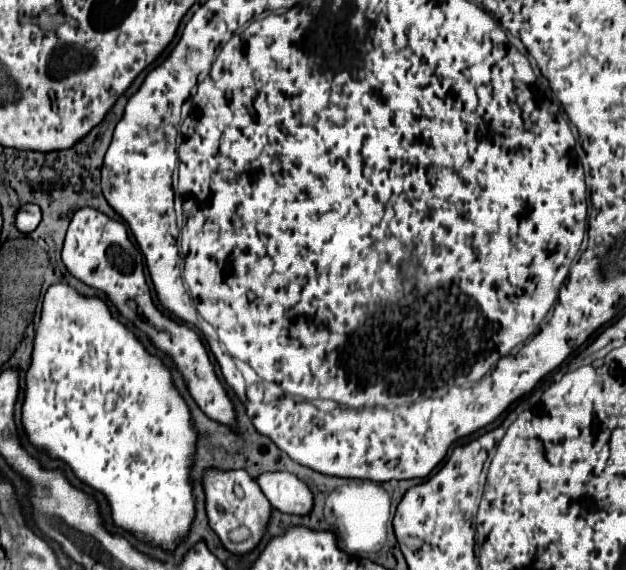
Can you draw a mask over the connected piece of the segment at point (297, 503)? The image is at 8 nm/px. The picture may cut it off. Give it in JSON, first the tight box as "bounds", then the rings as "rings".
{"bounds":[256,472,314,516],"rings":[[[266,472],[256,482],[264,496],[270,500],[272,508],[294,516],[310,514],[314,496],[310,488],[296,476],[290,476],[290,472]]]}

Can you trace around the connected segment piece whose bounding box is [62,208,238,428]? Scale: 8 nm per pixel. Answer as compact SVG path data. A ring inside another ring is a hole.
M80 208L70 222L64 248L62 248L62 260L72 276L76 276L78 280L82 280L92 288L106 292L114 302L114 306L122 312L122 316L132 320L136 328L146 332L150 340L174 360L174 364L178 366L178 370L182 372L188 384L192 398L210 420L224 424L228 428L238 428L234 418L236 416L234 404L228 398L228 392L224 390L224 386L220 384L214 372L214 366L210 362L208 350L204 348L200 336L186 324L178 324L176 320L170 320L154 306L152 294L144 276L142 254L128 238L128 230L122 222L94 208Z

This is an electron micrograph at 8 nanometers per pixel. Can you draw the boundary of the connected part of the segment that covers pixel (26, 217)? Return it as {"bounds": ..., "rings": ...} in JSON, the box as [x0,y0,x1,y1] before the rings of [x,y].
{"bounds":[16,204,42,234],"rings":[[[28,204],[28,206],[24,206],[24,208],[18,212],[18,216],[16,216],[16,226],[18,226],[20,232],[30,234],[30,232],[34,232],[34,230],[38,228],[40,220],[42,220],[42,210],[40,210],[38,206],[34,206],[34,204]]]}

